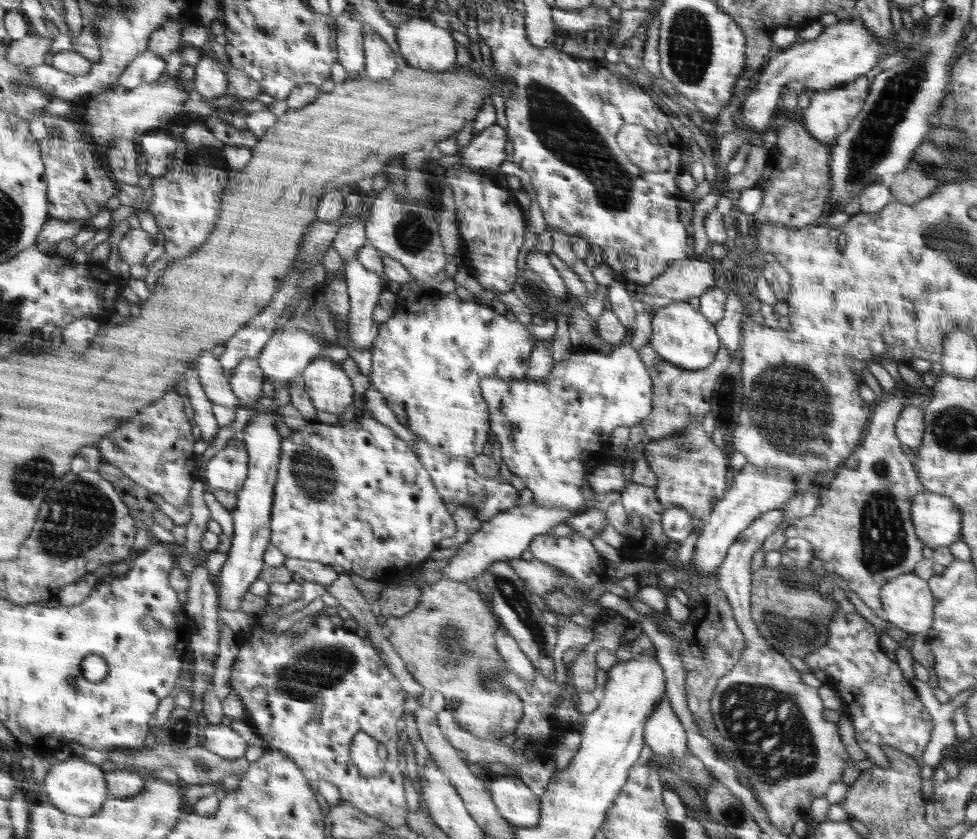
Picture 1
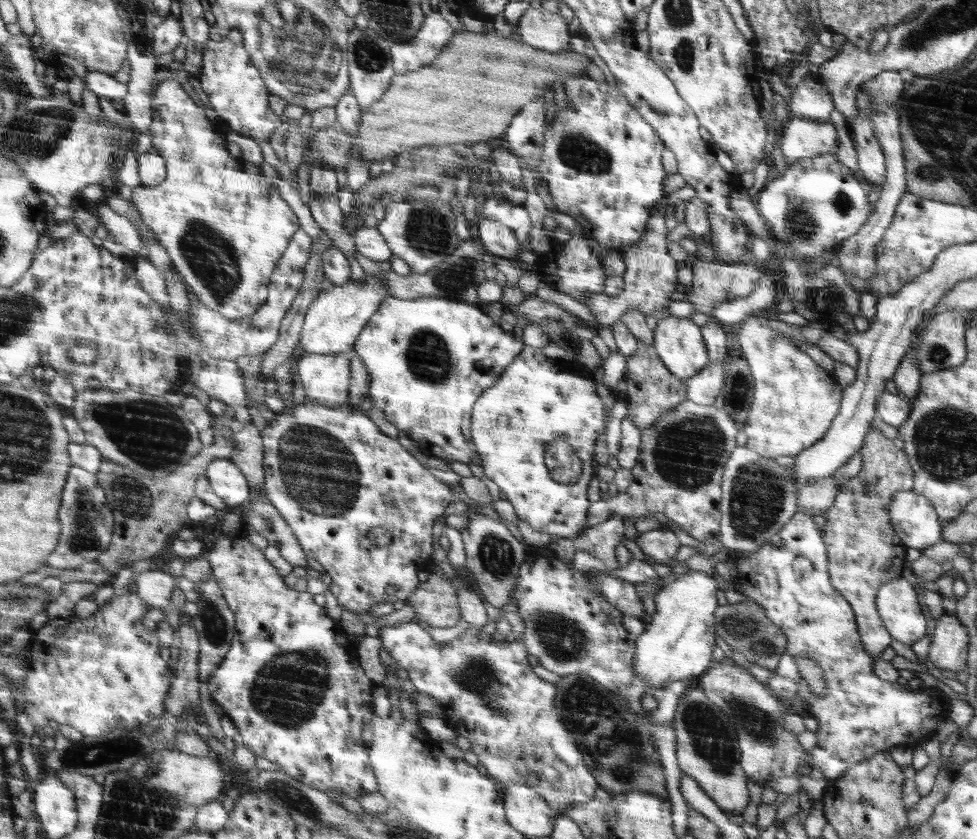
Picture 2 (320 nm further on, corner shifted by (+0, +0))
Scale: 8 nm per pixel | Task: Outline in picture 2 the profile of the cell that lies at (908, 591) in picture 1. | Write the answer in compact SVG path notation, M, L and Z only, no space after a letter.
M900 578L886 582L875 598L882 625L892 639L911 646L925 638L928 622L915 588L908 580Z

